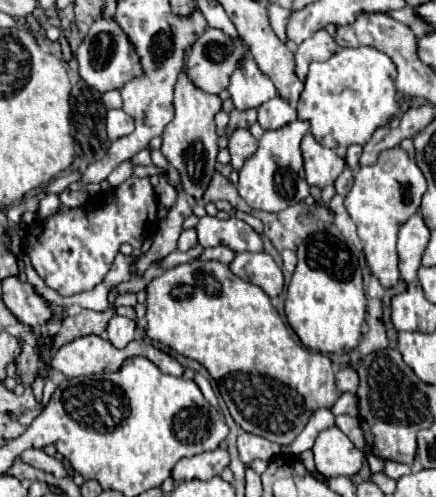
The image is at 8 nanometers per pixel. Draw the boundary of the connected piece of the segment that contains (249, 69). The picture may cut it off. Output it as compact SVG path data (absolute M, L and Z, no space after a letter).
M244 55L236 71L230 75L228 93L234 101L234 107L242 111L252 107L258 109L262 103L276 97L276 87L272 81L268 81L268 77L264 77L264 73L260 73L252 55Z

